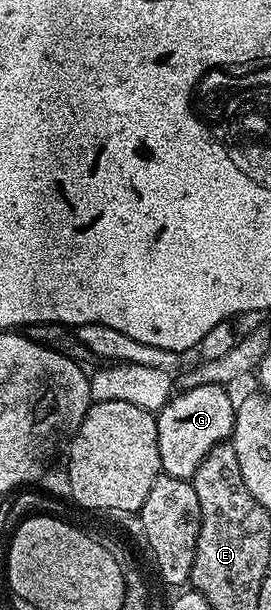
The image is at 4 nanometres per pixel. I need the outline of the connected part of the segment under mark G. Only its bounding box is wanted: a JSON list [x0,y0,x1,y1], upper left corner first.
[156,384,237,481]

